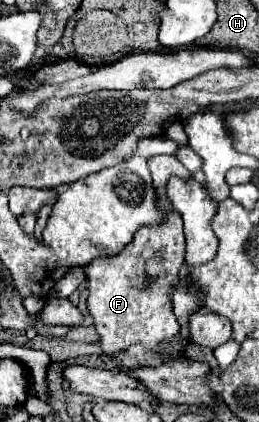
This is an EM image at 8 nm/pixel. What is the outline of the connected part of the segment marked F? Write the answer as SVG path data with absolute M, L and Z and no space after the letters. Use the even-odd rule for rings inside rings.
M155 155L149 159L149 169L153 175L153 185L159 195L159 205L167 211L167 221L157 227L141 227L139 233L135 233L131 245L119 253L119 257L101 257L99 261L93 261L85 275L89 279L89 299L87 307L93 315L95 329L99 335L101 349L107 357L115 357L117 353L129 349L131 345L143 345L149 353L157 355L175 355L183 353L187 343L169 343L163 345L163 341L175 339L179 335L179 323L171 307L169 291L179 281L181 267L185 263L185 237L183 237L183 221L181 215L171 209L171 203L163 197L163 185L167 185L167 179L177 177L191 177L191 173L175 161L175 155ZM161 257L161 283L151 283L145 287L145 261Z

